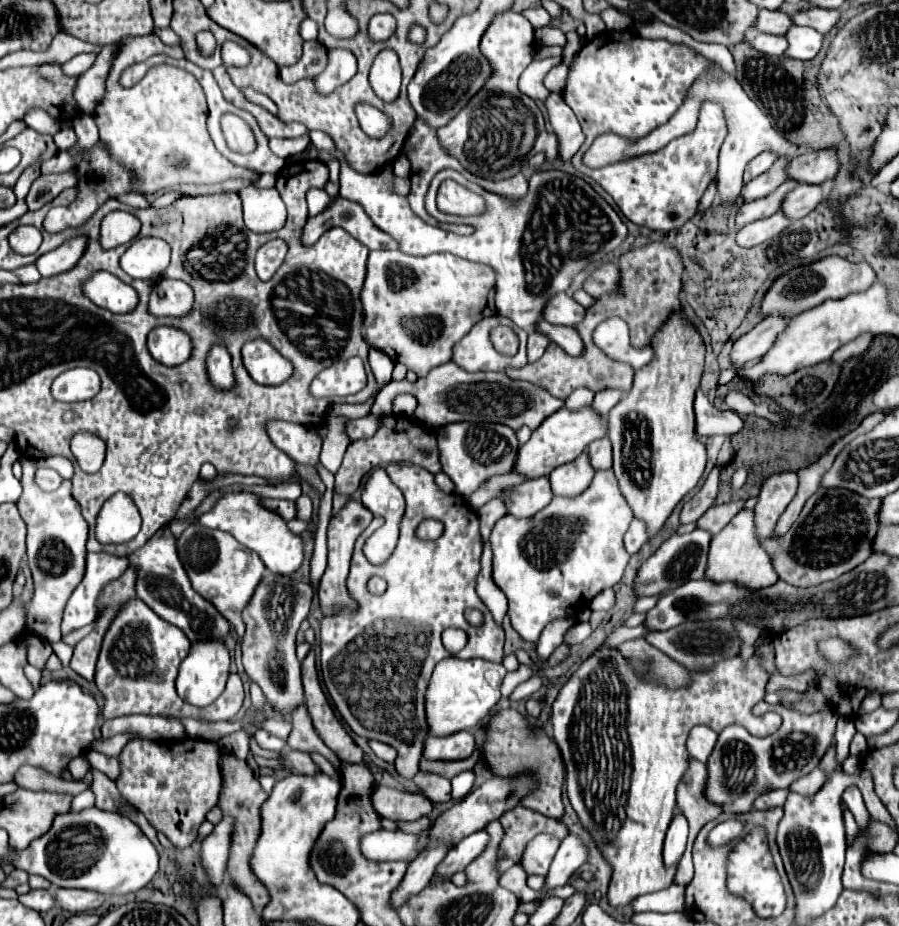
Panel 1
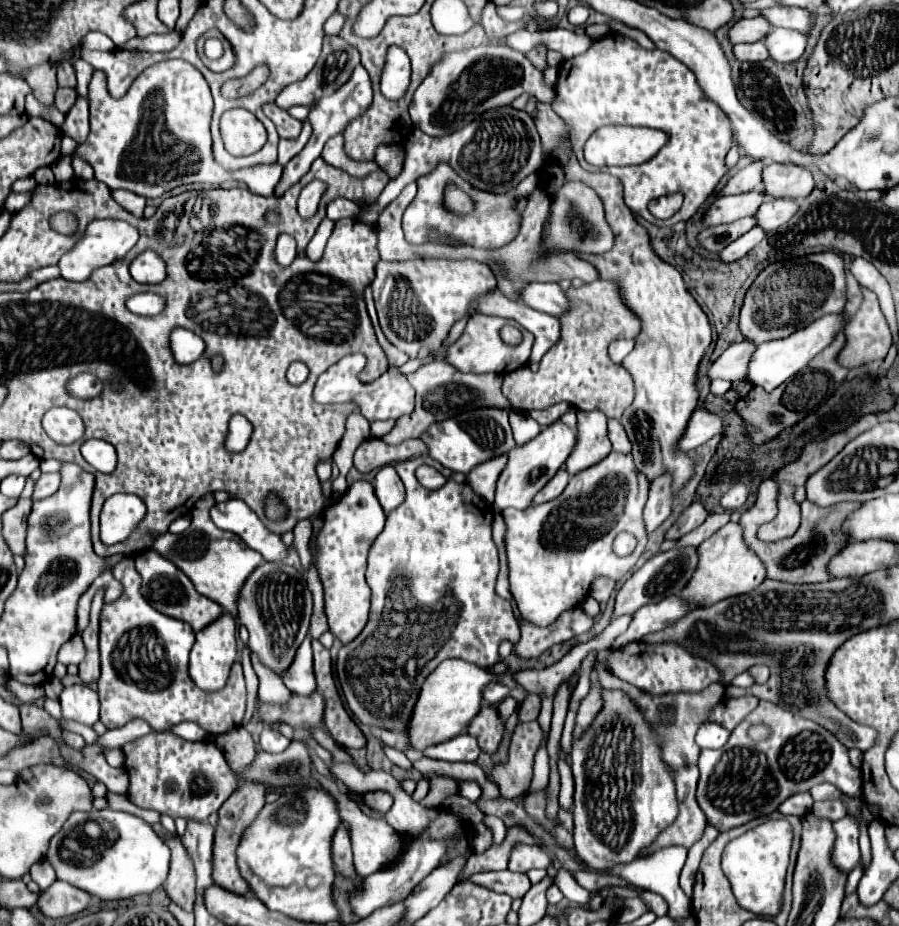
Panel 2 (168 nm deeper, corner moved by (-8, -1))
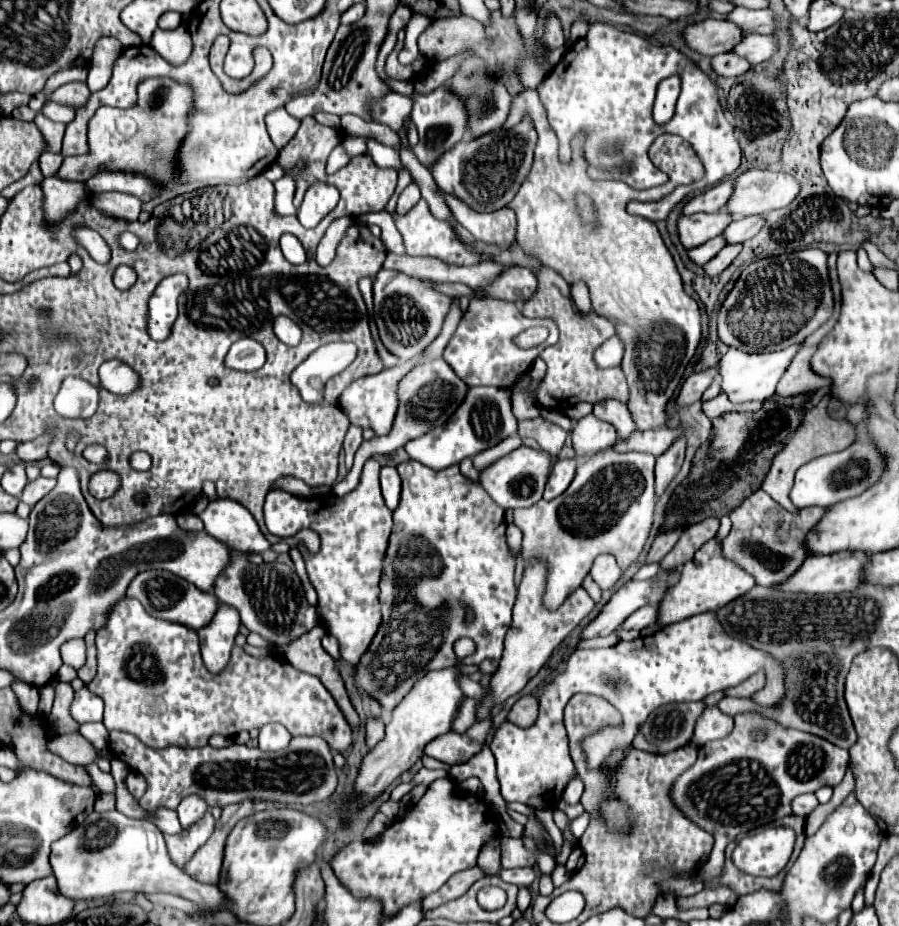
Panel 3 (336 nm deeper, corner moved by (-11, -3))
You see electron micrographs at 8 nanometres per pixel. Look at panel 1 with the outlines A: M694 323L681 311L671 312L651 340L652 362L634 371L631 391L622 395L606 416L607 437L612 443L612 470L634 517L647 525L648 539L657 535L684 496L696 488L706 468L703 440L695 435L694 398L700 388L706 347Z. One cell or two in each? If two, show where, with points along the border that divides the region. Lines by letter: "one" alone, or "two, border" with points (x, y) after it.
A: one

